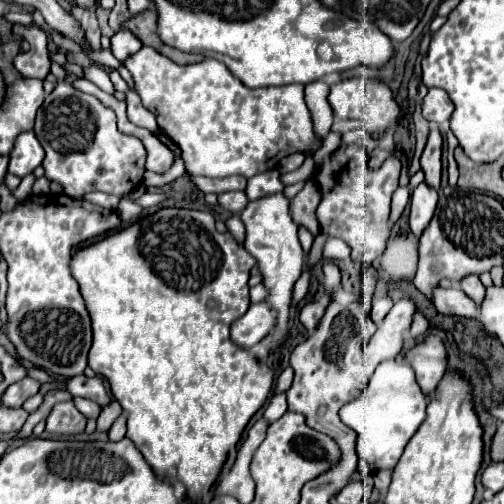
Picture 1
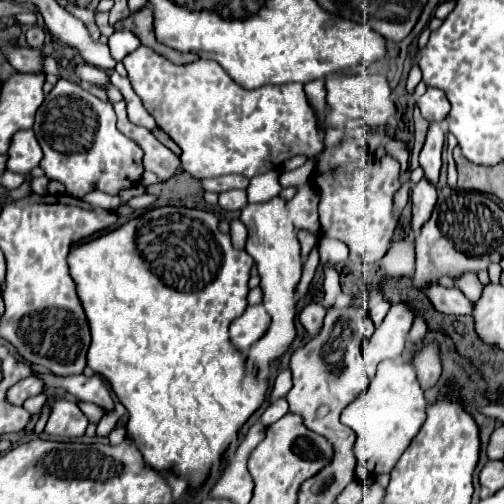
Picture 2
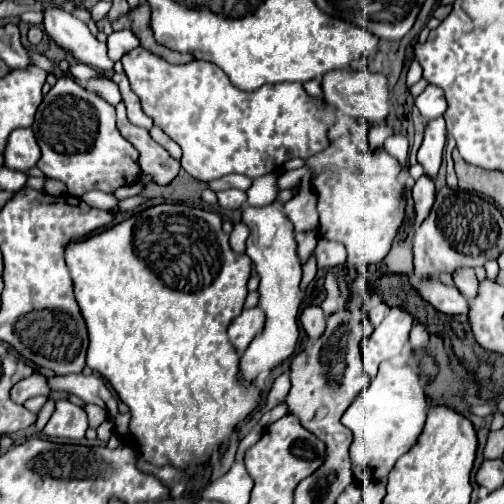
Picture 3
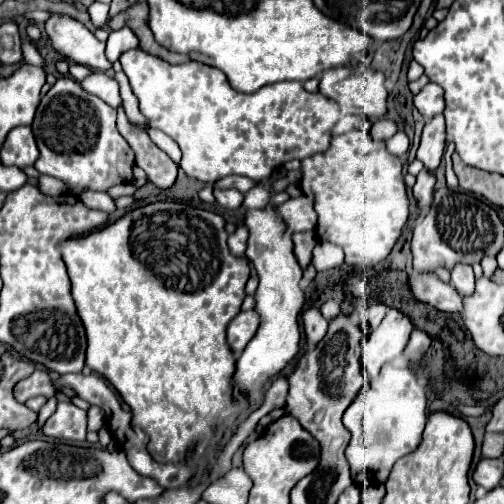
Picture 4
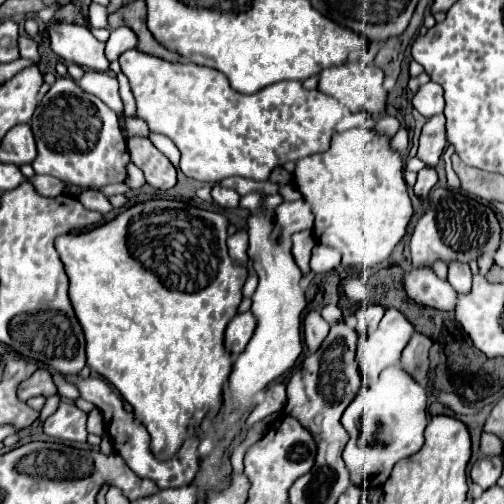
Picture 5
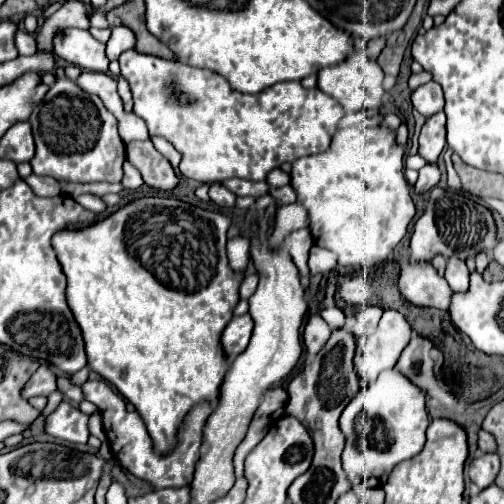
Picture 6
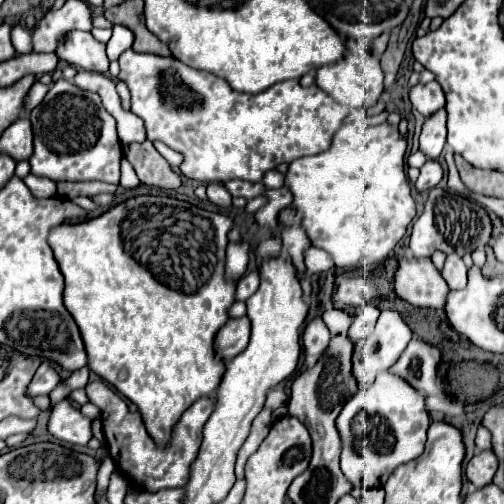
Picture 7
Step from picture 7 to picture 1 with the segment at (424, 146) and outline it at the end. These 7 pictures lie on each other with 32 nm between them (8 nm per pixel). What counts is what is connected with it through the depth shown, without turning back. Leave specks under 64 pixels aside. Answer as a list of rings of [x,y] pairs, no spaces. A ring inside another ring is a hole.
[[[432,128],[420,164],[422,172],[426,174],[426,184],[438,192],[440,192],[440,154],[442,154],[442,134],[438,128]]]

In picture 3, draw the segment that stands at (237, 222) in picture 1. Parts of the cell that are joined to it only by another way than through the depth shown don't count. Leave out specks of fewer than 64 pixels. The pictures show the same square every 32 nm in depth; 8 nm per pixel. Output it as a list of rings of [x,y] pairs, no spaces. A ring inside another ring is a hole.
[[[234,224],[234,230],[232,230],[232,234],[230,234],[230,246],[232,246],[236,252],[244,252],[246,238],[248,238],[248,228],[246,228],[246,224]]]

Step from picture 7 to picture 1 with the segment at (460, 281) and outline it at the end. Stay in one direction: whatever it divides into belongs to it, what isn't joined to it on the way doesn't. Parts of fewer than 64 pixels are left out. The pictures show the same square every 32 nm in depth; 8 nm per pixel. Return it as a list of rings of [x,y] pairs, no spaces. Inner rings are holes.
[[[468,276],[462,280],[462,290],[476,302],[482,302],[485,297],[485,286],[481,283],[479,276]]]

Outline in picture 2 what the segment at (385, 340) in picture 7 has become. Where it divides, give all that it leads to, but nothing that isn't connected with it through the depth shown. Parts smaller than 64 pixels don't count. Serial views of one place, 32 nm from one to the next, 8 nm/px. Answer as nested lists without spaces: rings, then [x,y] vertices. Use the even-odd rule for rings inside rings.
[[[408,302],[392,304],[384,322],[376,328],[370,340],[364,342],[362,353],[368,376],[374,376],[378,364],[386,358],[396,358],[402,354],[406,344],[406,334],[412,326],[414,312]]]

